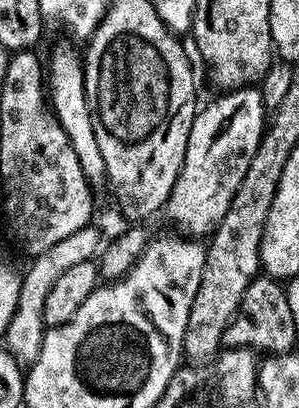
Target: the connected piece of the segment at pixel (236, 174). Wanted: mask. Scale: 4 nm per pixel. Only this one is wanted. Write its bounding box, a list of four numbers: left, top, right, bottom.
[163,87,267,238]

